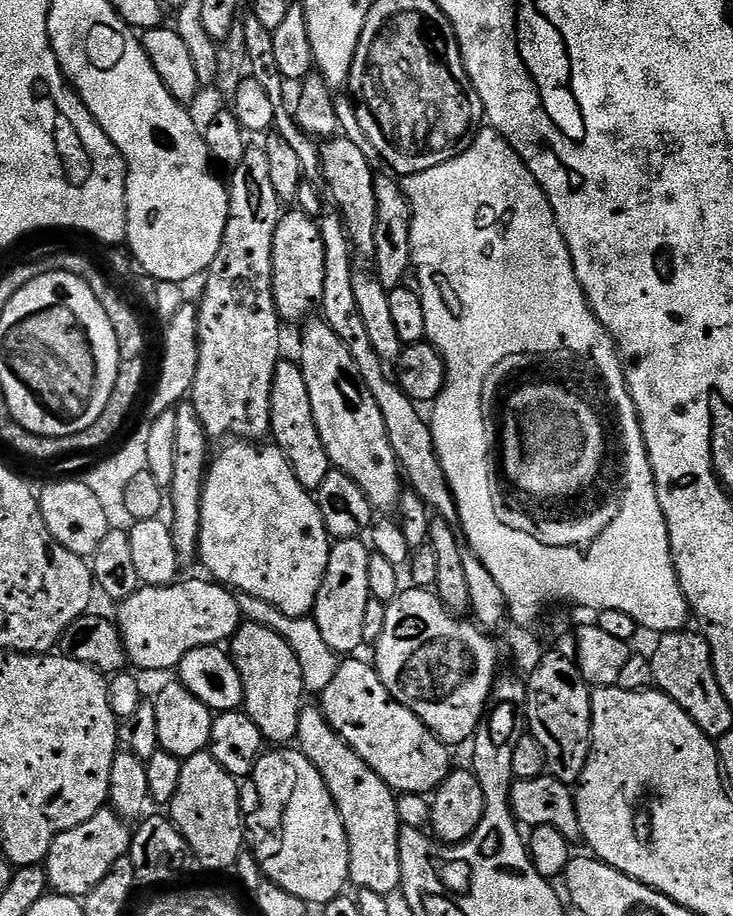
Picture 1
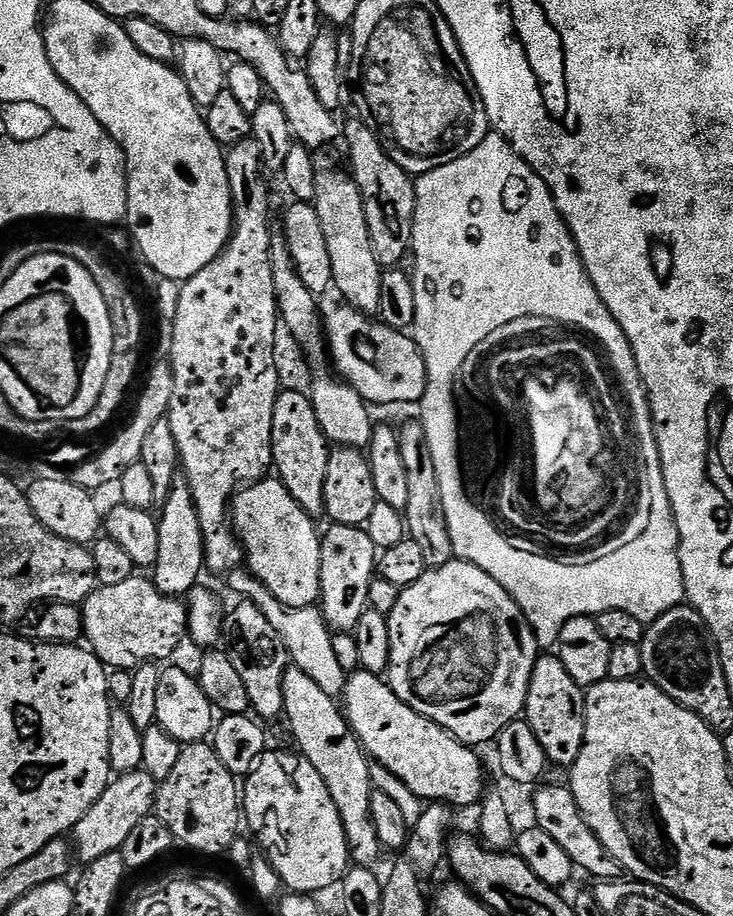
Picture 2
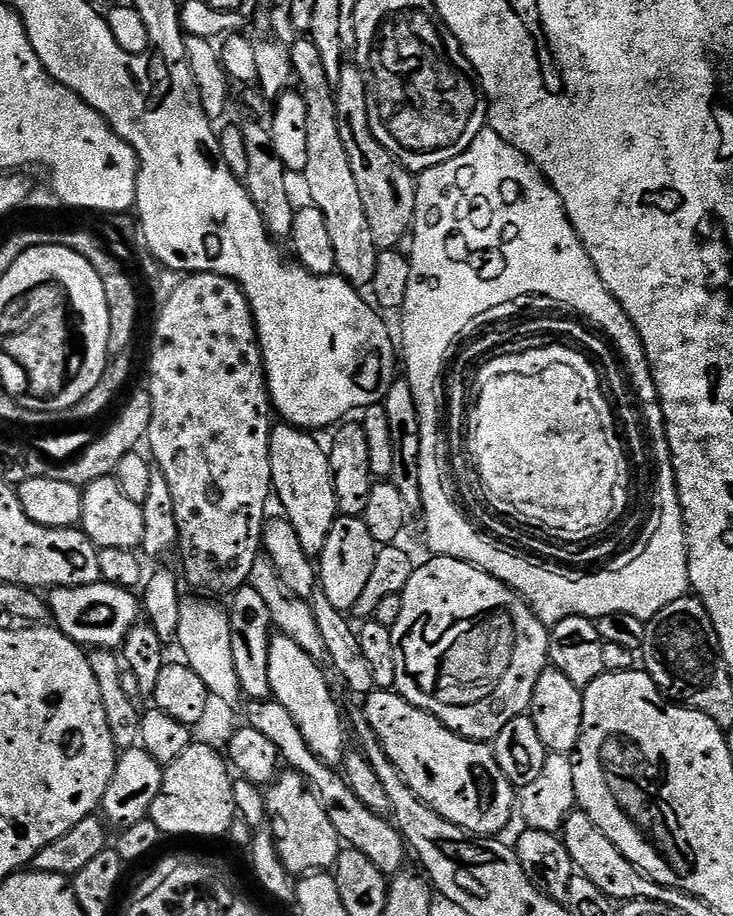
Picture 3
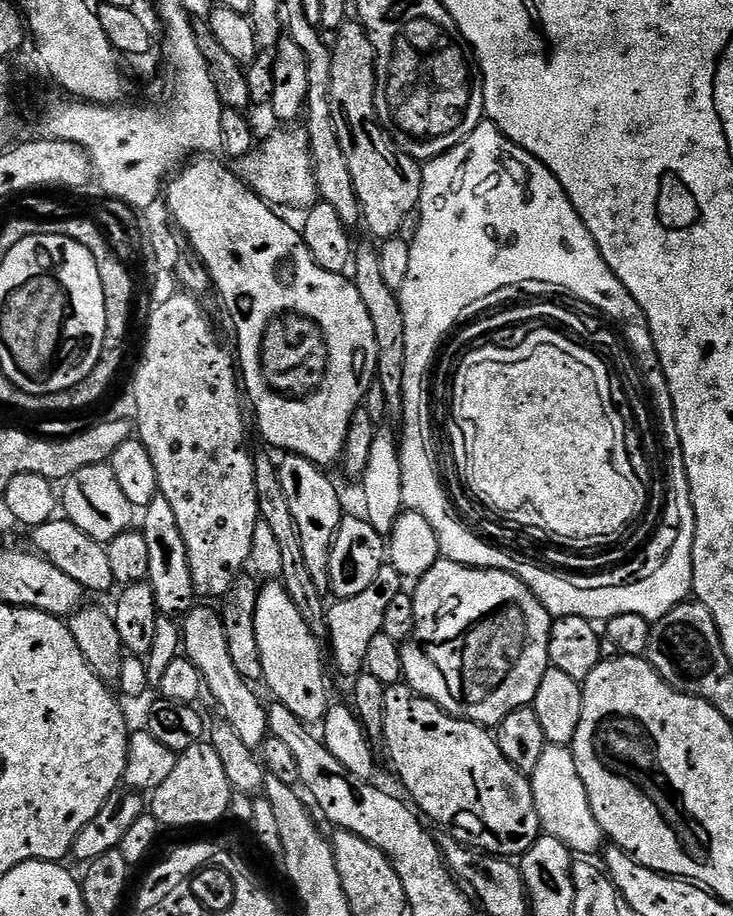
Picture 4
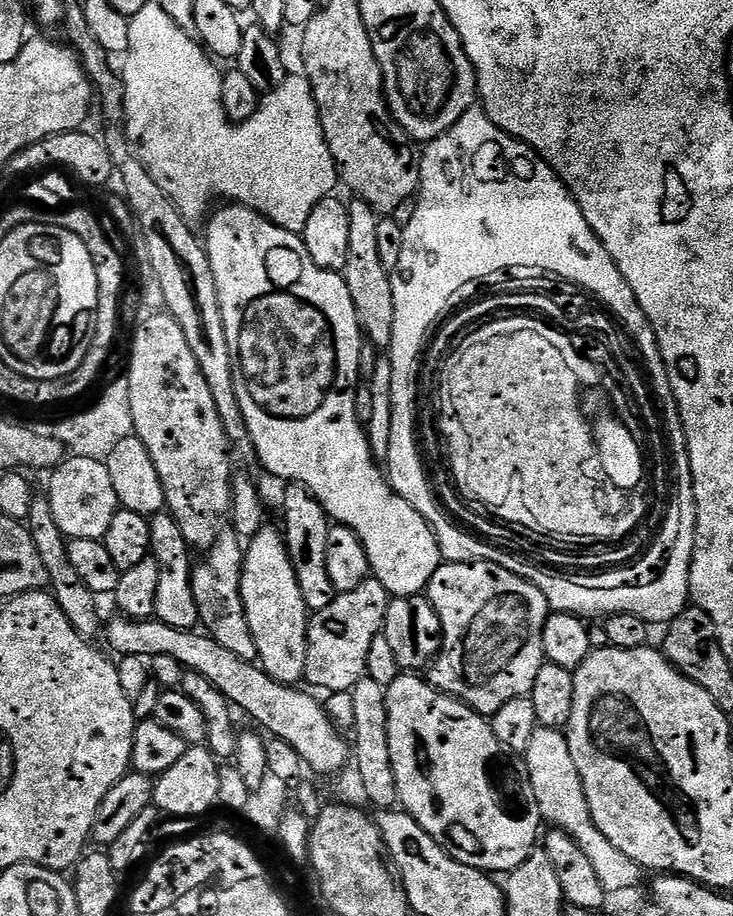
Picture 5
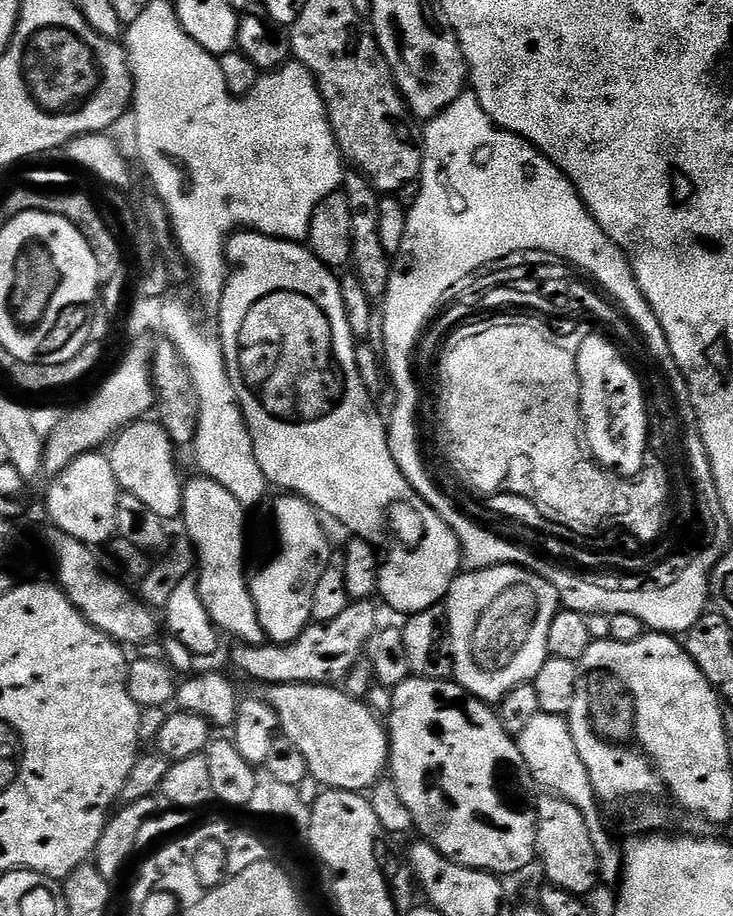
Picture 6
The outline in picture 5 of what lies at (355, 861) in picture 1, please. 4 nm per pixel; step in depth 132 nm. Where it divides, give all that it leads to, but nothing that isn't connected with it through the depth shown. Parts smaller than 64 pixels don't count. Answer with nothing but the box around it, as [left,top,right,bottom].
[240,526,310,686]

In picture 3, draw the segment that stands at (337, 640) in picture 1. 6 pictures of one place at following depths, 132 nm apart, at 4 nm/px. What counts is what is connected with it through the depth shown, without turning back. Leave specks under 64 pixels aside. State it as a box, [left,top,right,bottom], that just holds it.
[318,516,378,614]

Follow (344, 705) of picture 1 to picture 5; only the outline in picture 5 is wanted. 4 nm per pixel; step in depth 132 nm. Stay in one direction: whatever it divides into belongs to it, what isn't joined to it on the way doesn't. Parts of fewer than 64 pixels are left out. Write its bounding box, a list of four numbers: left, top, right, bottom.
[386,674,542,874]

